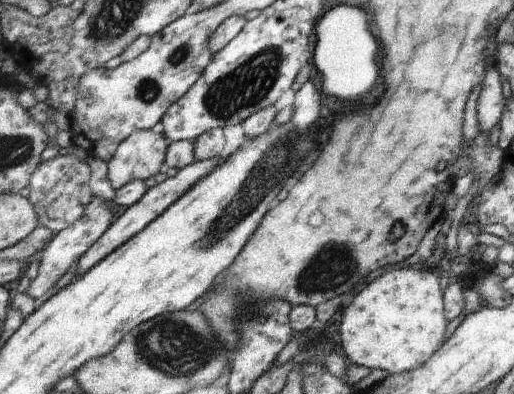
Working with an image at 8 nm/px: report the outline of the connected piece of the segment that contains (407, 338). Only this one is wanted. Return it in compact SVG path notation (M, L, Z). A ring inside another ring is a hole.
M402 266L399 270L391 270L379 275L373 279L365 288L357 293L352 302L345 308L340 324L335 330L335 336L338 340L340 351L347 359L348 362L354 363L359 366L365 366L370 370L379 368L385 370L391 375L395 373L404 373L405 371L411 371L411 368L424 364L427 361L427 356L436 352L435 348L443 342L443 332L445 332L445 318L443 315L444 304L441 304L441 288L439 288L439 282L437 282L437 276L433 276L432 271L418 271L407 266Z

